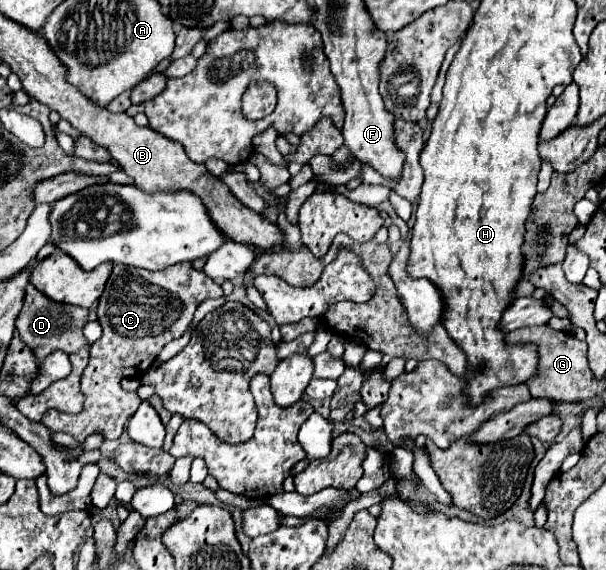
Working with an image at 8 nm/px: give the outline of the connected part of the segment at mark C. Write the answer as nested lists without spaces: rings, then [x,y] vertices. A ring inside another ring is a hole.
[[[177,263],[155,273],[127,265],[113,265],[113,273],[107,279],[97,307],[97,321],[103,327],[103,337],[91,345],[91,359],[81,377],[85,407],[77,415],[47,411],[41,423],[49,431],[63,431],[73,435],[79,443],[93,433],[101,433],[103,439],[119,439],[125,421],[137,411],[142,402],[138,397],[136,399],[136,393],[124,391],[121,381],[125,377],[139,377],[149,371],[157,353],[169,341],[185,335],[197,305],[207,297],[221,295],[221,285],[203,275],[203,271],[195,271],[191,263]]]

